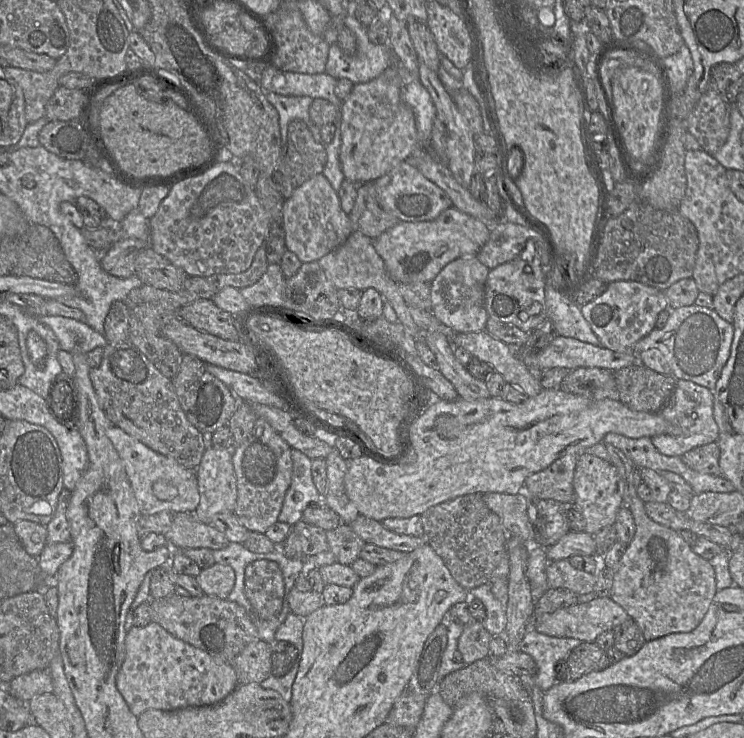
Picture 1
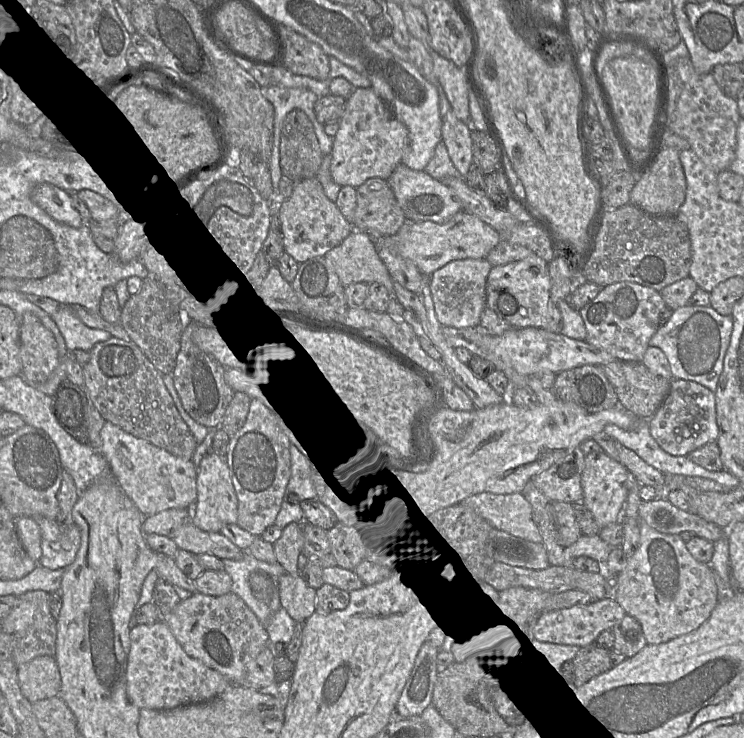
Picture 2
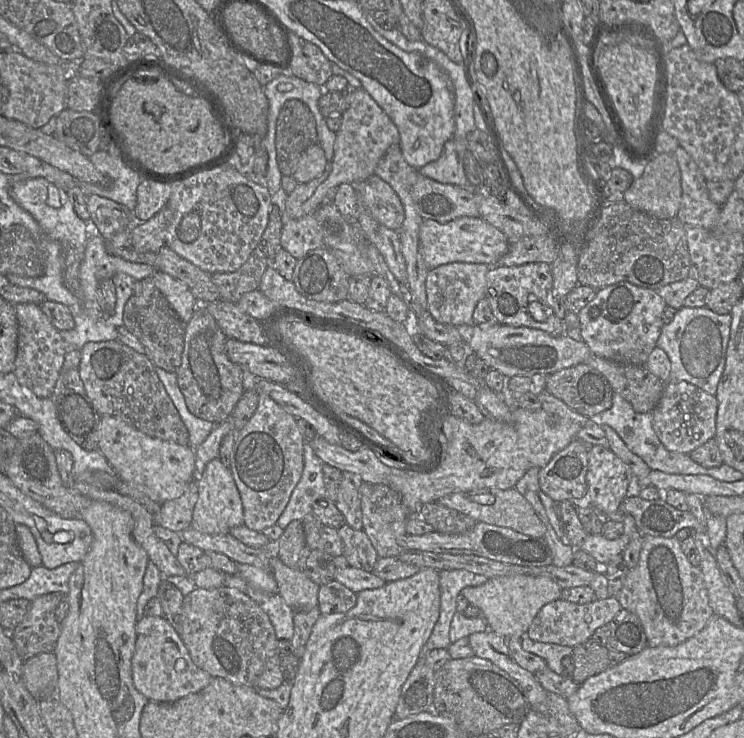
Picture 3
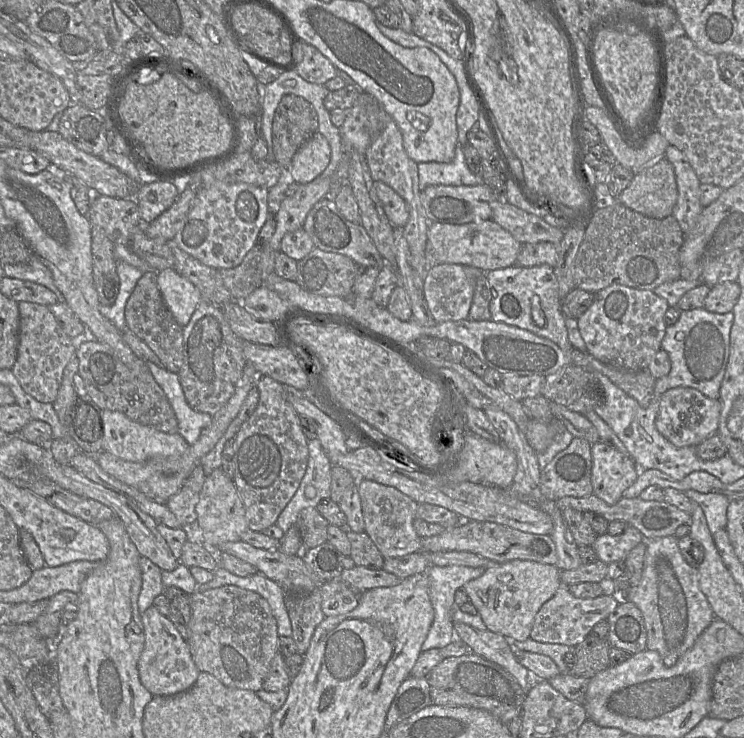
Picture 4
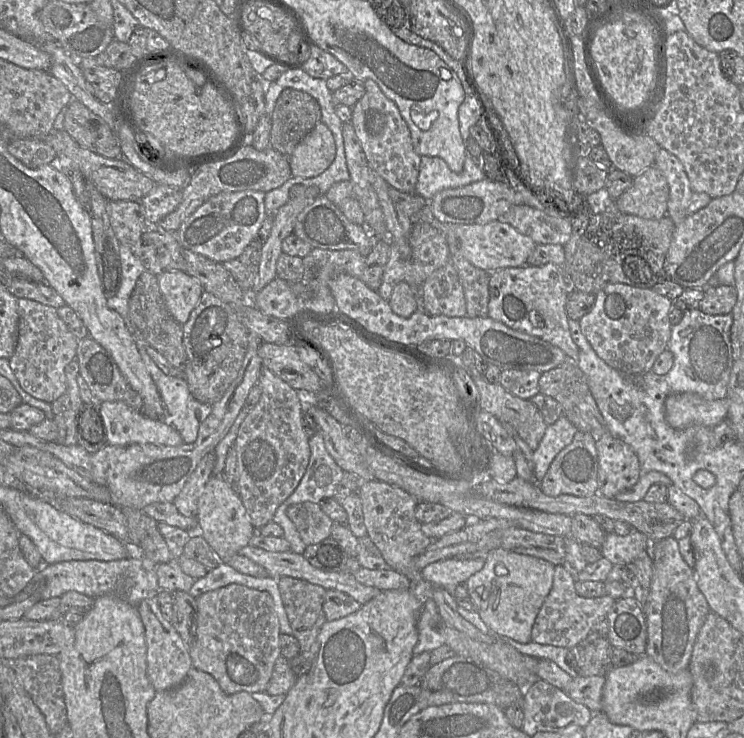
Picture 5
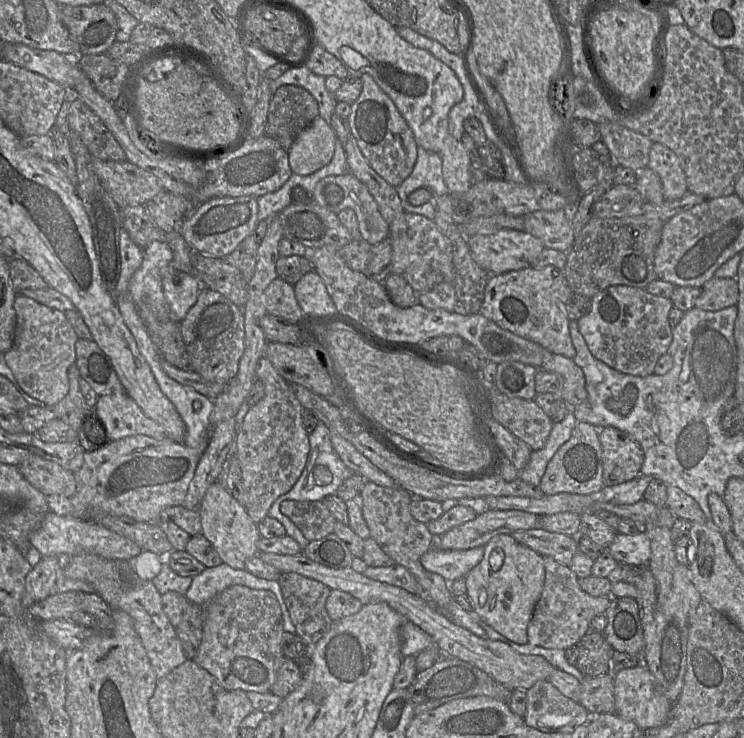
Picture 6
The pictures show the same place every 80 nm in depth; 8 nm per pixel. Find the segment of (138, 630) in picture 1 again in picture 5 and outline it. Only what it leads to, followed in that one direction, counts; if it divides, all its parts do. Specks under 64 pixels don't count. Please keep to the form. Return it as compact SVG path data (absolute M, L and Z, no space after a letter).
M156 597L144 599L137 611L145 630L147 650L147 676L156 691L166 691L179 686L193 667L190 647L187 647L171 621L161 610Z

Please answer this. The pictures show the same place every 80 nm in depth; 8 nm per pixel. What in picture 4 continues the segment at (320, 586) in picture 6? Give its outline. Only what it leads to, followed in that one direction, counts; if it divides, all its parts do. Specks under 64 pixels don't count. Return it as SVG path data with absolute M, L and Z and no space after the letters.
M320 587L310 593L285 591L285 606L298 654L306 653L316 627L326 617L321 609L321 601Z

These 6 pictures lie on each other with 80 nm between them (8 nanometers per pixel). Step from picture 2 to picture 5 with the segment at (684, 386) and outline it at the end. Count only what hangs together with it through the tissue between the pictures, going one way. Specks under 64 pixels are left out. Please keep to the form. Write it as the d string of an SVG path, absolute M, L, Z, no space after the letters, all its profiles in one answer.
M692 392L675 393L665 399L665 420L677 430L693 425L713 429L727 418L728 407L726 398L708 401Z

